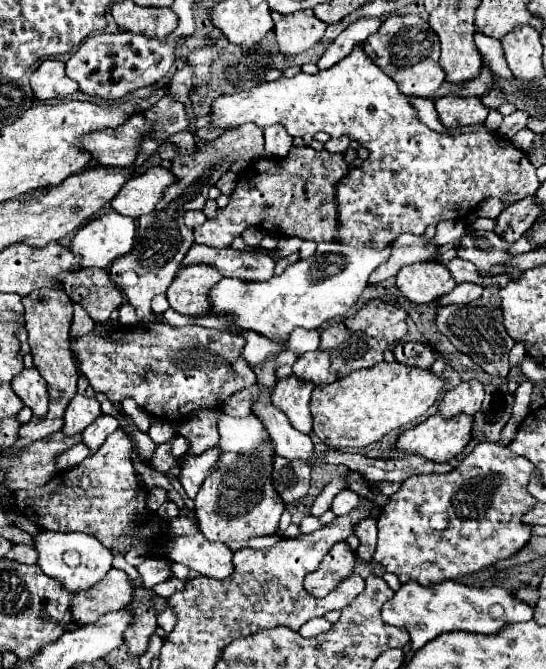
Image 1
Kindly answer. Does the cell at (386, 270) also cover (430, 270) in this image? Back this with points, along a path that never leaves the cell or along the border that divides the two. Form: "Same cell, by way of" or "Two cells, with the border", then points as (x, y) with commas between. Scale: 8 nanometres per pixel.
Two cells, with the border (396, 278), (397, 273), (399, 273), (399, 271), (405, 265), (412, 265), (413, 263), (422, 263), (425, 261), (435, 260)

